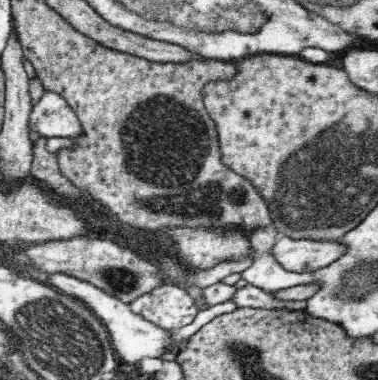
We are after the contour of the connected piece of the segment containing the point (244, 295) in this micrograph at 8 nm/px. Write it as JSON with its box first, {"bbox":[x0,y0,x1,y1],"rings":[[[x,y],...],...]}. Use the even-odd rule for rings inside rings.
{"bbox":[231,282,306,311],"rings":[[[246,282],[237,285],[235,298],[231,301],[238,307],[257,309],[286,309],[286,311],[306,311],[306,301],[282,301]]]}

